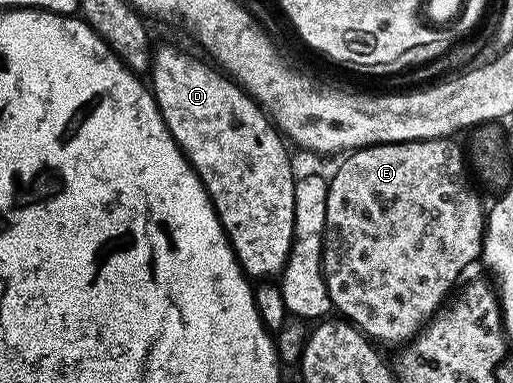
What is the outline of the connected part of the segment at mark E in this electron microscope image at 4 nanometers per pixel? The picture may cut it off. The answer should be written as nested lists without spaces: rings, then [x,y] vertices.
[[[447,137],[431,138],[421,142],[387,142],[381,146],[364,146],[361,150],[351,151],[343,159],[345,162],[337,168],[336,175],[331,175],[326,196],[324,251],[321,254],[325,284],[335,313],[340,313],[337,315],[343,316],[352,325],[357,326],[373,343],[385,342],[388,346],[396,346],[395,348],[411,343],[412,339],[432,321],[437,311],[445,305],[446,299],[453,293],[452,285],[457,284],[462,268],[470,261],[481,257],[486,206],[480,203],[479,196],[472,191],[472,186],[468,183],[470,174],[466,169],[465,151],[461,147],[459,150],[452,142],[455,141]]]

